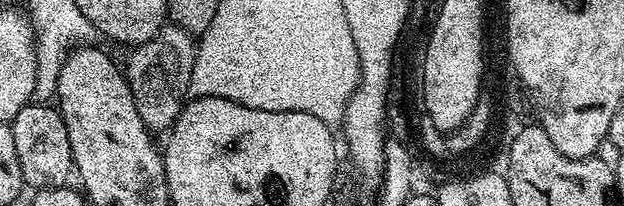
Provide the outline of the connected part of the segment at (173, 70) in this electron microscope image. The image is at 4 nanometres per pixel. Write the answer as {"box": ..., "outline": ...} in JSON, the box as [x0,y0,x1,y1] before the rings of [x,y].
{"box":[125,25,196,132],"outline":[[[164,25],[151,40],[136,46],[125,63],[127,83],[141,113],[141,121],[150,127],[152,132],[166,132],[175,123],[175,118],[183,111],[183,104],[188,98],[187,86],[193,73],[195,60],[196,36],[183,27]]]}

